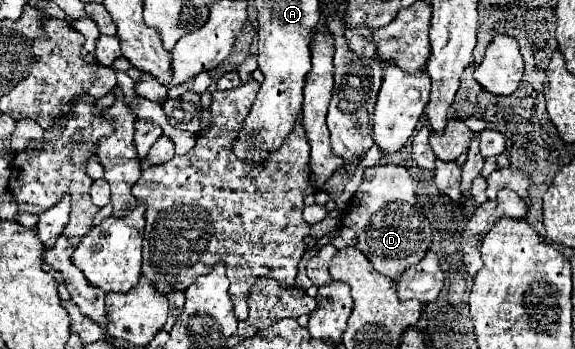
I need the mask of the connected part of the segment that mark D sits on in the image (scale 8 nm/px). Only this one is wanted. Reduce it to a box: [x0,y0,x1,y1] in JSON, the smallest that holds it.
[332,165,432,281]

